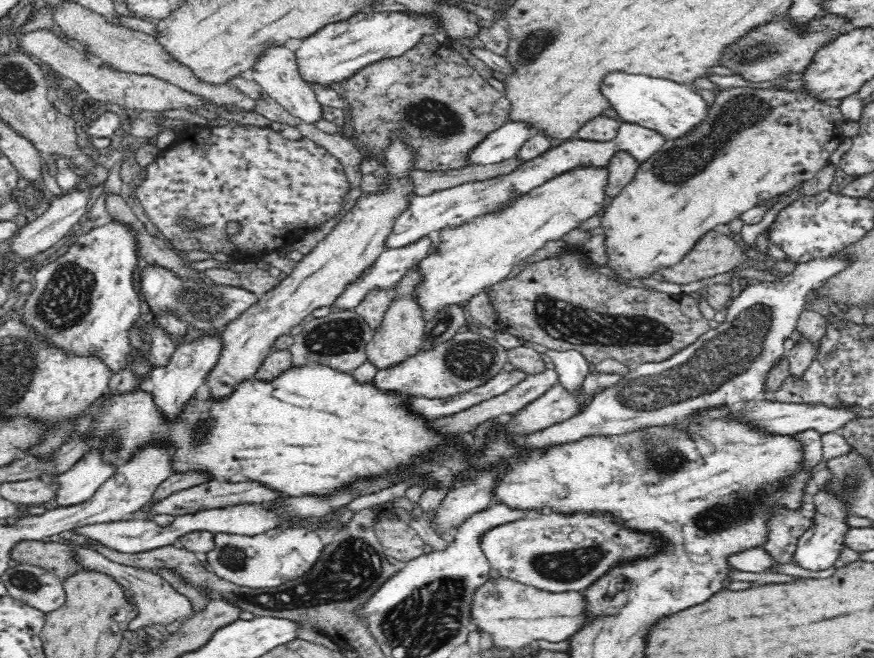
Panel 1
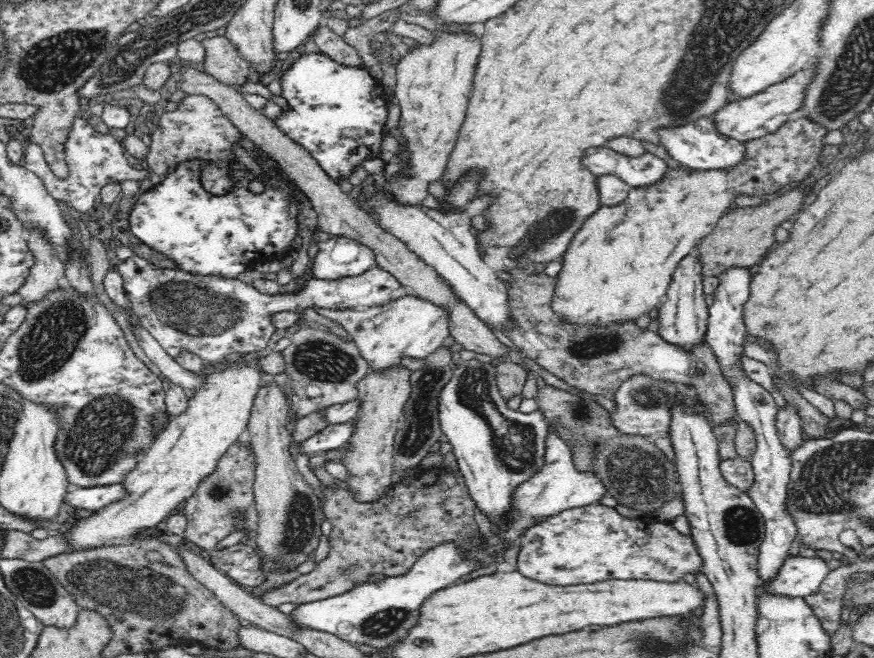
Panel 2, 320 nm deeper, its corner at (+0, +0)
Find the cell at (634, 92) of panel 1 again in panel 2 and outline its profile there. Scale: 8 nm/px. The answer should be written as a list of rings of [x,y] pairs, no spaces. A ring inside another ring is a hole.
[[[712,115],[696,117],[685,123],[666,125],[655,128],[657,142],[666,148],[668,156],[676,162],[690,166],[693,169],[722,168],[728,165],[735,165],[743,157],[743,143],[736,137],[730,137],[720,133],[716,119]]]

